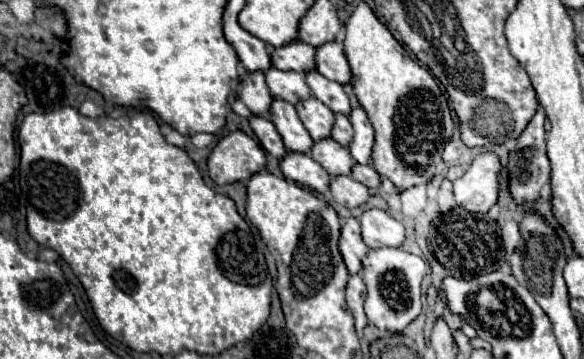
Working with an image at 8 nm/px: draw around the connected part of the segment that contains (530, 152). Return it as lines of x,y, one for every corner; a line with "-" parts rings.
538,107
536,115
528,123
528,127
522,131
522,135
516,141
514,151
510,153
508,161
508,171
510,171
510,191
518,203
532,203
540,197
542,187
548,183
550,175
550,161
546,155
546,131
544,131
544,111

